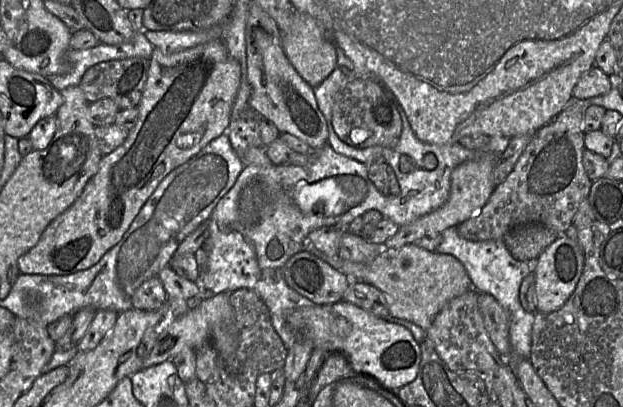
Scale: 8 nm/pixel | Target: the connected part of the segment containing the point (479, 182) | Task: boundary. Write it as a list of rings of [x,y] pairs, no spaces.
[[[483,155],[476,160],[466,161],[458,165],[451,173],[450,194],[446,203],[414,222],[400,226],[397,233],[385,241],[383,248],[398,249],[407,244],[416,243],[428,234],[442,233],[449,227],[457,227],[477,214],[487,203],[496,187],[493,182],[493,169],[497,157],[495,155]]]

